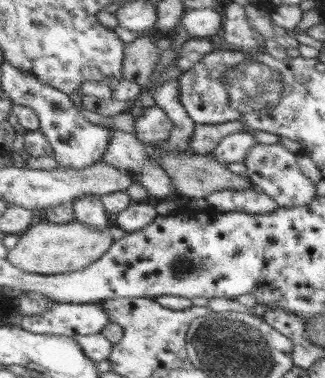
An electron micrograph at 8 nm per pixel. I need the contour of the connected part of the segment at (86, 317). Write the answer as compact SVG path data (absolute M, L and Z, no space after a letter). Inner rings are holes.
M102 302L91 304L54 304L50 310L44 310L40 314L34 316L26 316L22 318L23 329L36 334L70 336L76 338L77 335L95 335L102 333L112 322L110 312L106 310L106 306Z

